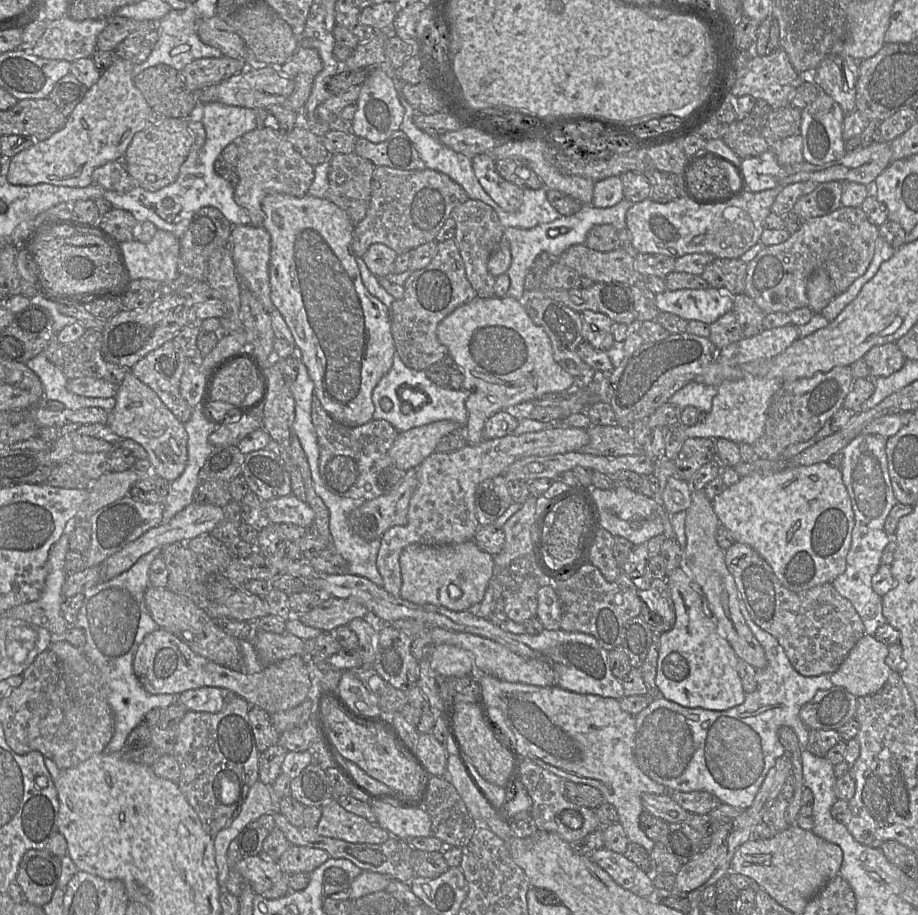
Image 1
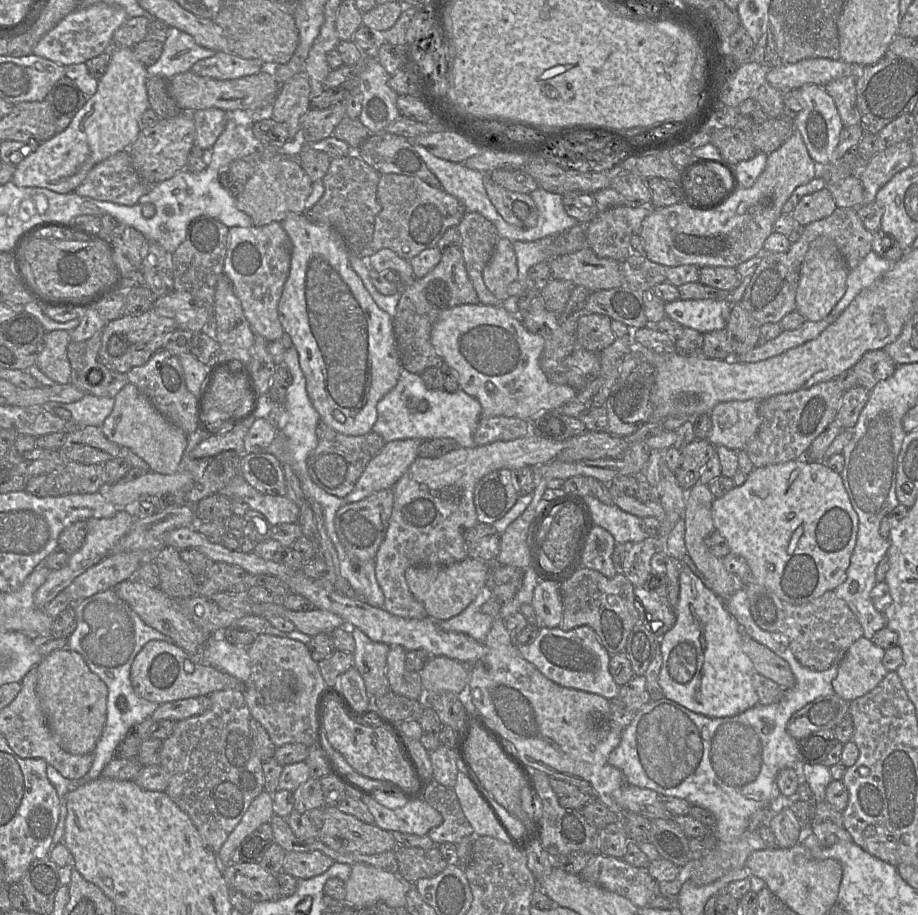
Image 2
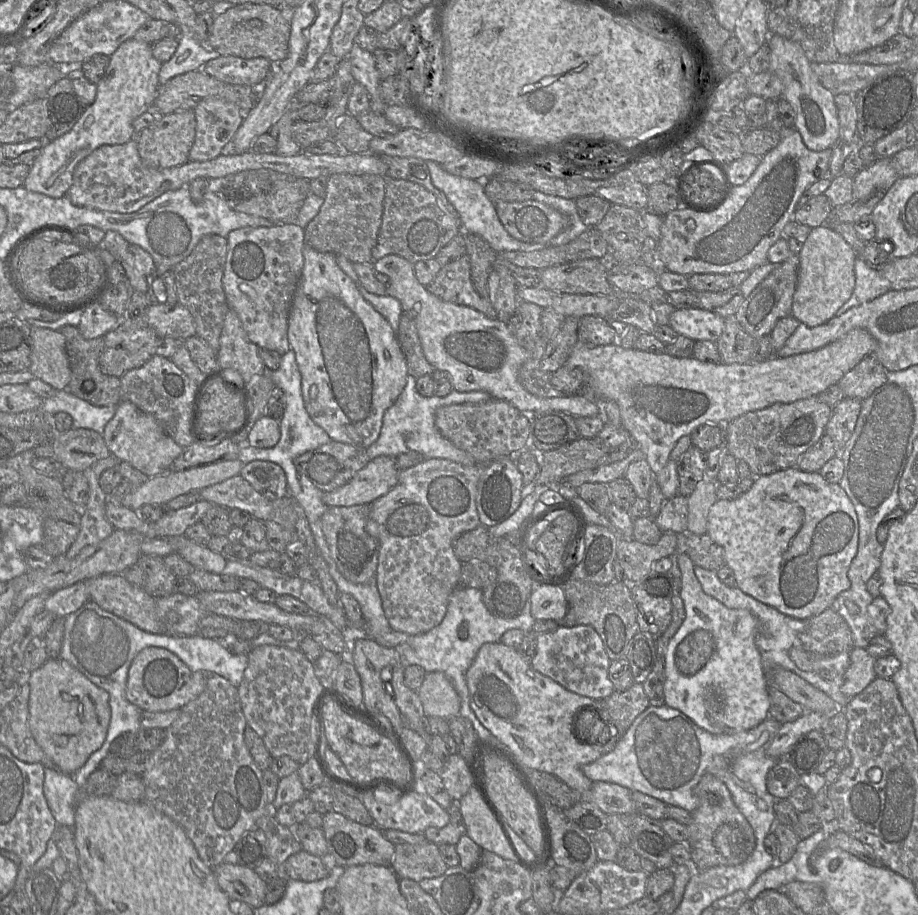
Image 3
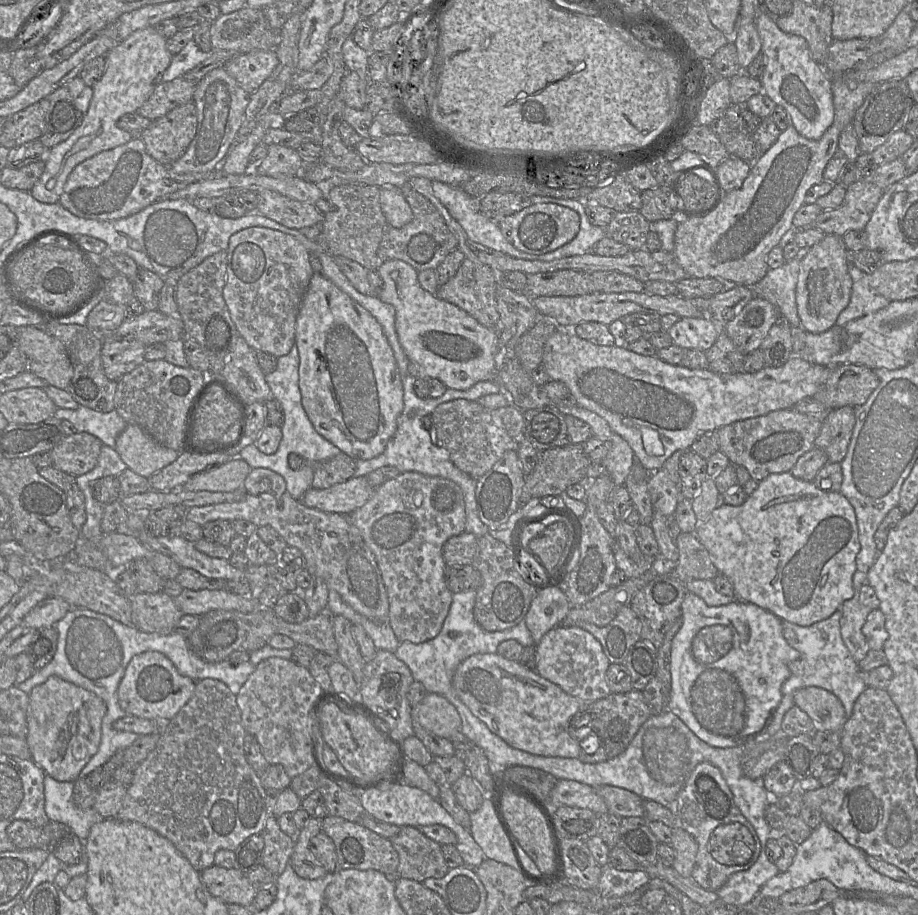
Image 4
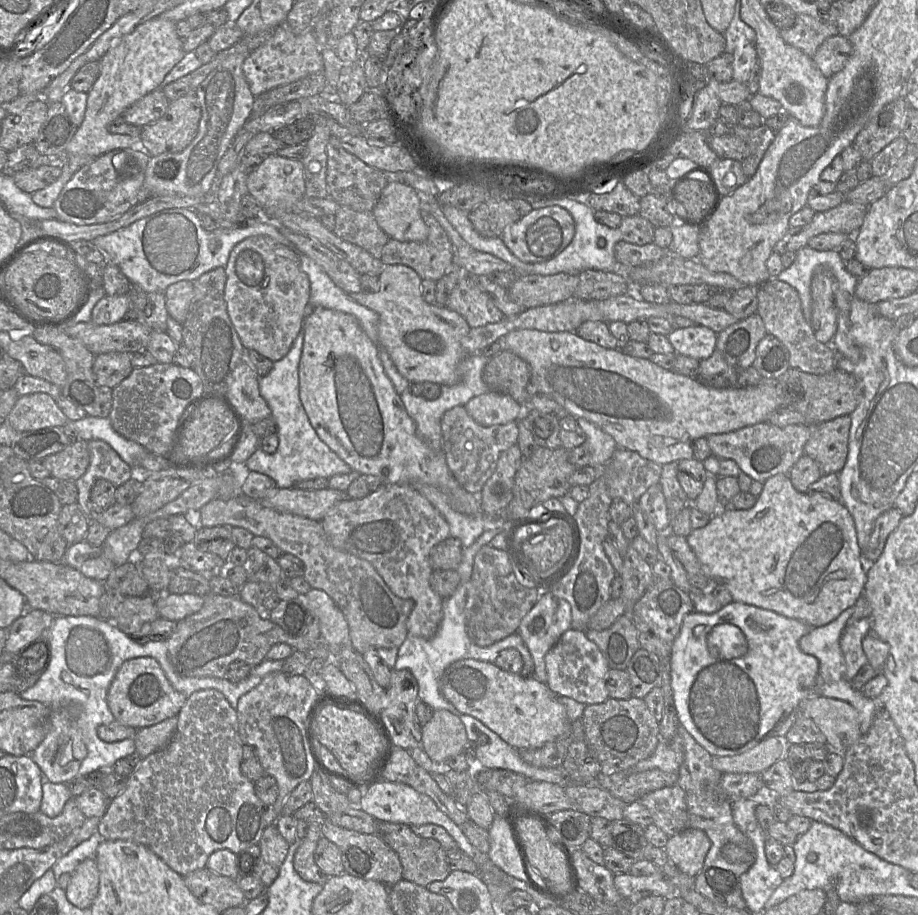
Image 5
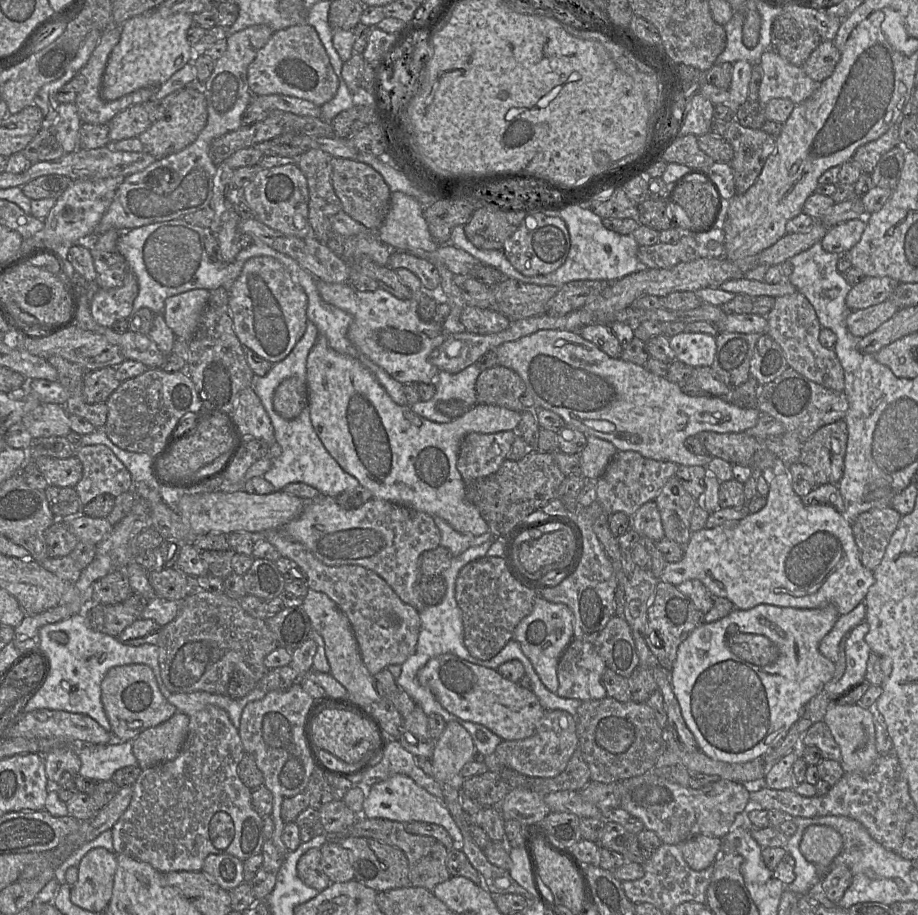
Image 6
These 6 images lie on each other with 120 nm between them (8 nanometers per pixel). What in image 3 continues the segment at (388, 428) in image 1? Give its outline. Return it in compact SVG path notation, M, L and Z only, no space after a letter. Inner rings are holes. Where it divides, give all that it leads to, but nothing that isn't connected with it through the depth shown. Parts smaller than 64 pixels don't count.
M335 440L294 459L296 470L323 492L345 485L368 462L366 448Z

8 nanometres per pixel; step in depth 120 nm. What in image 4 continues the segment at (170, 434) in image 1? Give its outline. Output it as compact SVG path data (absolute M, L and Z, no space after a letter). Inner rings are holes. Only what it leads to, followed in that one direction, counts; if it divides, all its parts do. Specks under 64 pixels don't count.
M127 424L120 433L116 440L115 450L129 469L147 479L174 462L180 454L180 452L158 443L139 426L133 424Z

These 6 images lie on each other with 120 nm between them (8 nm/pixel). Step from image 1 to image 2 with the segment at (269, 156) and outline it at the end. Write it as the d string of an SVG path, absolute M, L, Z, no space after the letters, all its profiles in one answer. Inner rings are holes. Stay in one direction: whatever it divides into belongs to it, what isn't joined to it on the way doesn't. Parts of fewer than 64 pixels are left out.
M262 148L253 155L253 174L244 184L243 192L236 198L237 208L253 221L255 227L281 222L289 213L305 213L306 200L313 182L294 155L286 151L264 152Z

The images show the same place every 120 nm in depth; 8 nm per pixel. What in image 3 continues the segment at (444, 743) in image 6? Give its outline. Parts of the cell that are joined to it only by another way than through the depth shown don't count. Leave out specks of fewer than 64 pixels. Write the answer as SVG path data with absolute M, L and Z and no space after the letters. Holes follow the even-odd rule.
M428 672L418 691L426 716L447 719L460 715L460 697L443 672Z

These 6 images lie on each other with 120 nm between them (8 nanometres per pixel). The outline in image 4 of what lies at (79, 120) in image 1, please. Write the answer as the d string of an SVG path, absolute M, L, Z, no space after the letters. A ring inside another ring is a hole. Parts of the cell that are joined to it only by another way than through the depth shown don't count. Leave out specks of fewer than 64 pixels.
M151 26L133 32L107 53L104 74L92 87L92 100L82 123L65 141L47 150L45 170L30 190L36 200L47 204L59 202L68 176L78 164L133 138L129 132L120 129L117 122L124 114L137 112L163 82L163 74L173 57L166 42L167 39Z

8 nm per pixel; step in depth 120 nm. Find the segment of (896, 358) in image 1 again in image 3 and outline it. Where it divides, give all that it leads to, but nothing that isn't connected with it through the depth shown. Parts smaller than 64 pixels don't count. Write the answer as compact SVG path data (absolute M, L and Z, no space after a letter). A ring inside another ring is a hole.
M868 355L849 370L838 385L846 398L863 401L886 382L887 372L873 355Z

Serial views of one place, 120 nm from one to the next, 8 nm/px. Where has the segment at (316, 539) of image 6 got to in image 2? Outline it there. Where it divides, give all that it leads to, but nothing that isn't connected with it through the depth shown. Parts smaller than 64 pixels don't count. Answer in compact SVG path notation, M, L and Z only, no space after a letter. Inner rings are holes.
M528 434L510 441L498 441L469 448L458 447L437 458L418 457L392 487L394 504L388 529L376 554L376 578L384 594L383 608L389 613L406 619L428 617L424 605L415 599L405 578L405 572L414 566L446 566L468 557L464 533L478 523L474 505L474 489L481 478L499 470L517 470L538 467L554 460L565 448L566 441L550 441Z

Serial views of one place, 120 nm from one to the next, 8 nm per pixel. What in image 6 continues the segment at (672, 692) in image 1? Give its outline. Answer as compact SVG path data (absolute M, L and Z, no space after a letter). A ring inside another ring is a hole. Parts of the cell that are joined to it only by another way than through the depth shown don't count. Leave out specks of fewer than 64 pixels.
M759 604L748 610L733 609L722 619L711 623L704 622L694 629L678 647L677 656L670 671L670 683L680 705L684 722L693 734L698 749L713 760L744 763L764 755L770 748L778 744L790 727L800 718L810 700L820 693L825 684L834 676L835 663L820 653L819 643L831 631L839 617L838 611L832 605L815 609L800 609Z

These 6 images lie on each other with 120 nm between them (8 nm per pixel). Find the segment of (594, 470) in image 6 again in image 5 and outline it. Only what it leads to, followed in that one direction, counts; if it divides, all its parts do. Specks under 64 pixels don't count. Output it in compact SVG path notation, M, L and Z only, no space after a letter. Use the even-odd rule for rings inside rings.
M576 418L586 435L587 447L591 454L589 466L606 465L618 446L615 440L598 426L584 418Z

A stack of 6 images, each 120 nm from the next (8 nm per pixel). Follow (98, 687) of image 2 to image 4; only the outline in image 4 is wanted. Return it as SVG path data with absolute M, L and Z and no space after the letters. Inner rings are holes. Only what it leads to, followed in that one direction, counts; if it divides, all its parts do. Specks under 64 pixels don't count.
M51 676L43 684L35 686L29 693L29 704L26 713L28 728L26 741L32 761L45 774L57 781L75 781L78 779L82 768L98 751L102 734L102 718L105 713L106 705L100 697L58 676Z

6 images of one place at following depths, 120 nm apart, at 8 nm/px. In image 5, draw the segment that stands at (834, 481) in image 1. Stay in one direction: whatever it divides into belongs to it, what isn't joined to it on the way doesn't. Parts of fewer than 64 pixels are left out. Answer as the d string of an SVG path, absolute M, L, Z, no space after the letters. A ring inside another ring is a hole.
M776 474L768 478L752 508L725 508L721 513L711 516L704 527L692 530L686 538L704 573L714 582L724 584L733 601L820 627L835 620L864 596L868 564L862 558L862 549L857 543L856 528L849 510L840 500L797 491L788 474Z

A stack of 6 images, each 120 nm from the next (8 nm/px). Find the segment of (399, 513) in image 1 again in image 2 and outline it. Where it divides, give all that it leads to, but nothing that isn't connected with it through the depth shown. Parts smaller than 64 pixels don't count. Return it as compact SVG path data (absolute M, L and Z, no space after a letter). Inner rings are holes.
M393 489L381 490L367 498L345 504L336 512L334 526L340 543L355 565L375 559L380 544L385 538L394 504Z

